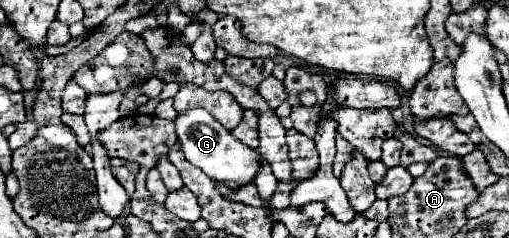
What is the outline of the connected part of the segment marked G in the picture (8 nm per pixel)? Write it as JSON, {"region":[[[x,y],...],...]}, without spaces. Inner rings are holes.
{"region":[[[191,109],[187,113],[177,115],[175,129],[177,129],[177,139],[181,143],[185,159],[191,161],[195,167],[203,169],[203,173],[213,181],[227,181],[227,183],[239,183],[239,185],[247,185],[255,181],[255,175],[261,169],[261,153],[257,153],[257,149],[245,147],[205,109]]]}

